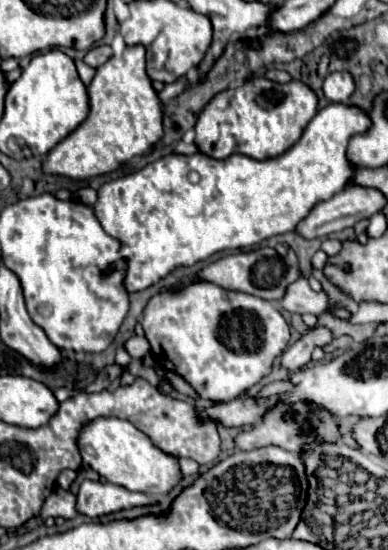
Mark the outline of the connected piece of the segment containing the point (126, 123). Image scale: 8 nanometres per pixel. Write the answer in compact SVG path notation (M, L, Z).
M142 45L126 47L122 57L112 57L104 65L100 65L96 69L96 77L88 85L88 97L90 113L86 121L48 153L46 163L42 163L44 173L66 175L72 179L90 179L96 175L104 175L118 169L130 157L146 153L162 137L162 103L146 73L146 49Z

